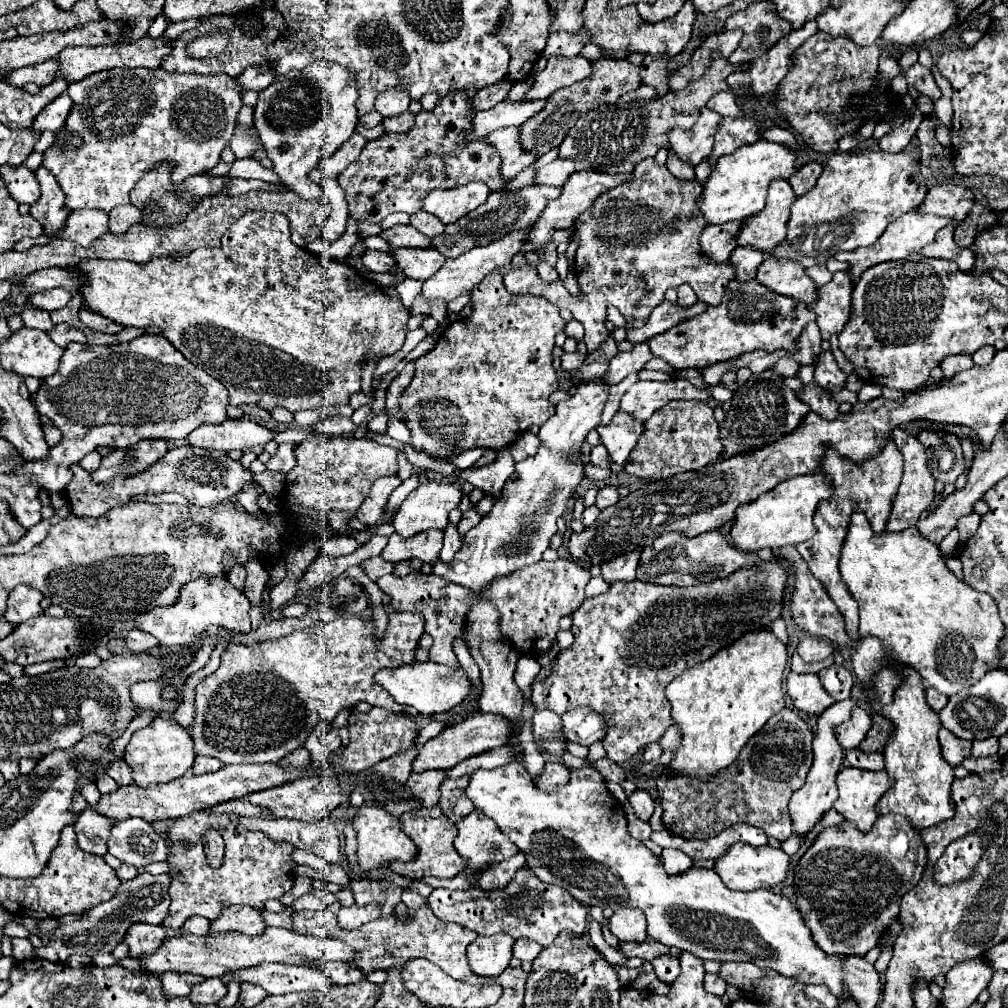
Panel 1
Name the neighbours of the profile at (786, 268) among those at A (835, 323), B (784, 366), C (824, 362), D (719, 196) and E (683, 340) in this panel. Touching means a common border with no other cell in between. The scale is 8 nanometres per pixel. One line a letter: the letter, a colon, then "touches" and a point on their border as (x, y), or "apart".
A: touches (816, 298)
B: apart
C: apart
D: apart
E: touches (780, 293)

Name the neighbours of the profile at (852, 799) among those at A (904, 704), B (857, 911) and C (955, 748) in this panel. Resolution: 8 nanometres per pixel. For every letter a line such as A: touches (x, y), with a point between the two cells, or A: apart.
A: touches (885, 792)
B: touches (860, 829)
C: apart

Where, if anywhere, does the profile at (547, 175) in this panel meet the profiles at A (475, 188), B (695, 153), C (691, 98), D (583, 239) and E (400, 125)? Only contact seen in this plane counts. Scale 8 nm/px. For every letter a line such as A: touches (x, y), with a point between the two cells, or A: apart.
A: apart
B: apart
C: touches (568, 159)
D: apart
E: apart

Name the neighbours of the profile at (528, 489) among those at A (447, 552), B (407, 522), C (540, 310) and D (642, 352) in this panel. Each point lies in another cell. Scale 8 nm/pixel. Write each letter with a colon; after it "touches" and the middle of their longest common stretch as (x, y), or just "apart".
A: touches (454, 555)
B: apart
C: touches (548, 417)
D: touches (602, 385)

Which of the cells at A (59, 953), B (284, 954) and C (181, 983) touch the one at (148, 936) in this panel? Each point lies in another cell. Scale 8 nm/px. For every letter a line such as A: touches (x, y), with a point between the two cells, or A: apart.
A: touches (140, 922)
B: touches (152, 951)
C: apart

